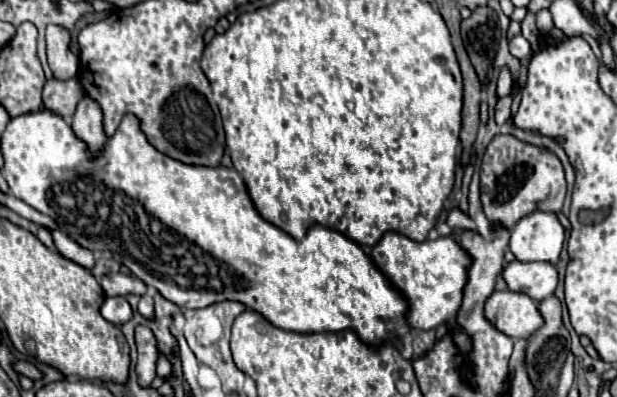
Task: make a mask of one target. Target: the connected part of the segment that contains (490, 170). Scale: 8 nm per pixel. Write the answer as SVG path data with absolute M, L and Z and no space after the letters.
M495 136L481 164L481 206L489 224L513 228L527 212L559 212L567 192L563 166L555 154L519 142L513 136Z

